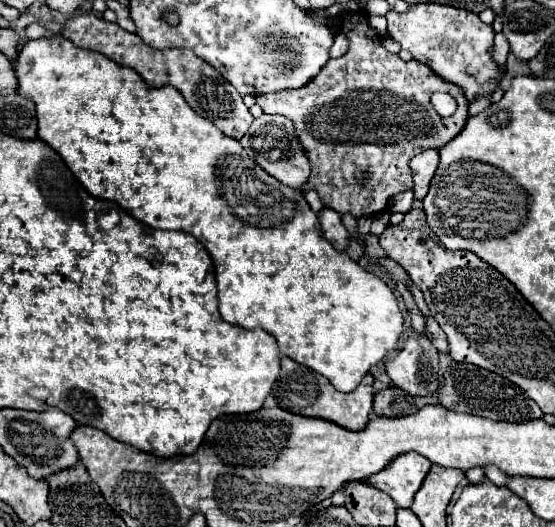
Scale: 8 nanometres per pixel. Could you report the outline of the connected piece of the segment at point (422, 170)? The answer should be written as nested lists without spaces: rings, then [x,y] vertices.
[[[424,150],[422,154],[418,154],[414,160],[410,160],[410,168],[412,168],[412,176],[414,176],[414,192],[416,198],[422,200],[428,194],[428,184],[438,168],[438,150]]]

